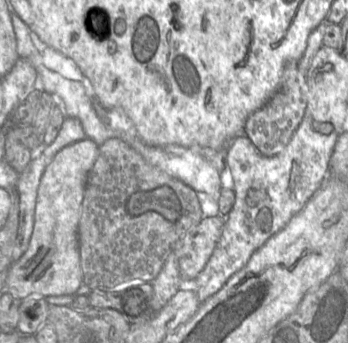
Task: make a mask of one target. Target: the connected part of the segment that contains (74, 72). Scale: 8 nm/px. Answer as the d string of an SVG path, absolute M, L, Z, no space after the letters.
M29 28L28 33L34 46L42 55L44 66L61 74L65 78L80 81L85 89L85 93L92 102L92 99L95 97L95 91L90 80L81 72L78 65L71 58L44 43L39 36Z

